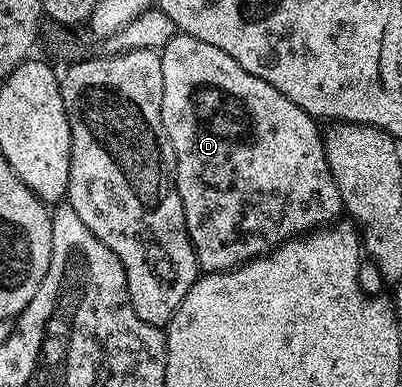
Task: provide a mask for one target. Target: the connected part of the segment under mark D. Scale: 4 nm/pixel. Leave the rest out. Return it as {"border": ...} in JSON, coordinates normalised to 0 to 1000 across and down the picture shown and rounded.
{"border":[[[430,90],[398,132],[398,155],[403,323],[433,385],[443,509],[453,509],[463,592],[500,703],[577,700],[684,649],[714,618],[848,563],[841,478],[811,416],[806,351],[789,310],[692,240],[682,220],[612,189],[582,147],[493,106],[493,96]]]}

